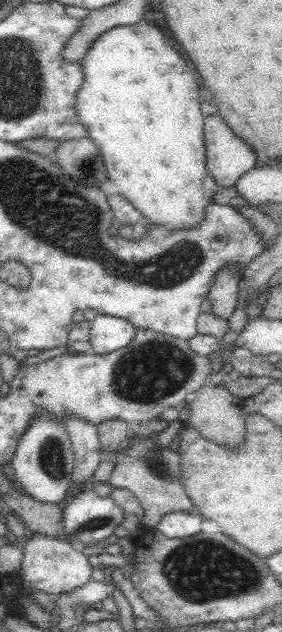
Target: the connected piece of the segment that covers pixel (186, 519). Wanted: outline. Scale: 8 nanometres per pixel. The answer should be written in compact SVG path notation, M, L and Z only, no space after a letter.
M170 511L160 518L156 529L169 539L182 539L201 532L200 524L203 518L200 514Z

